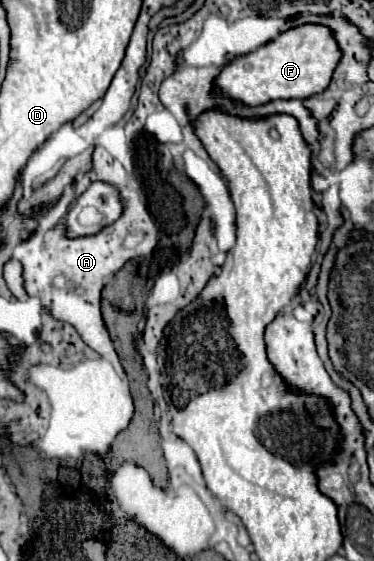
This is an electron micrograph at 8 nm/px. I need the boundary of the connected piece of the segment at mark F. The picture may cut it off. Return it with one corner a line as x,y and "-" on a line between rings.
302,24
224,66
214,82
214,88
218,94
246,102
248,106
266,104
276,98
308,98
328,88
338,60
342,60
342,52
338,52
334,32
330,32
324,24

